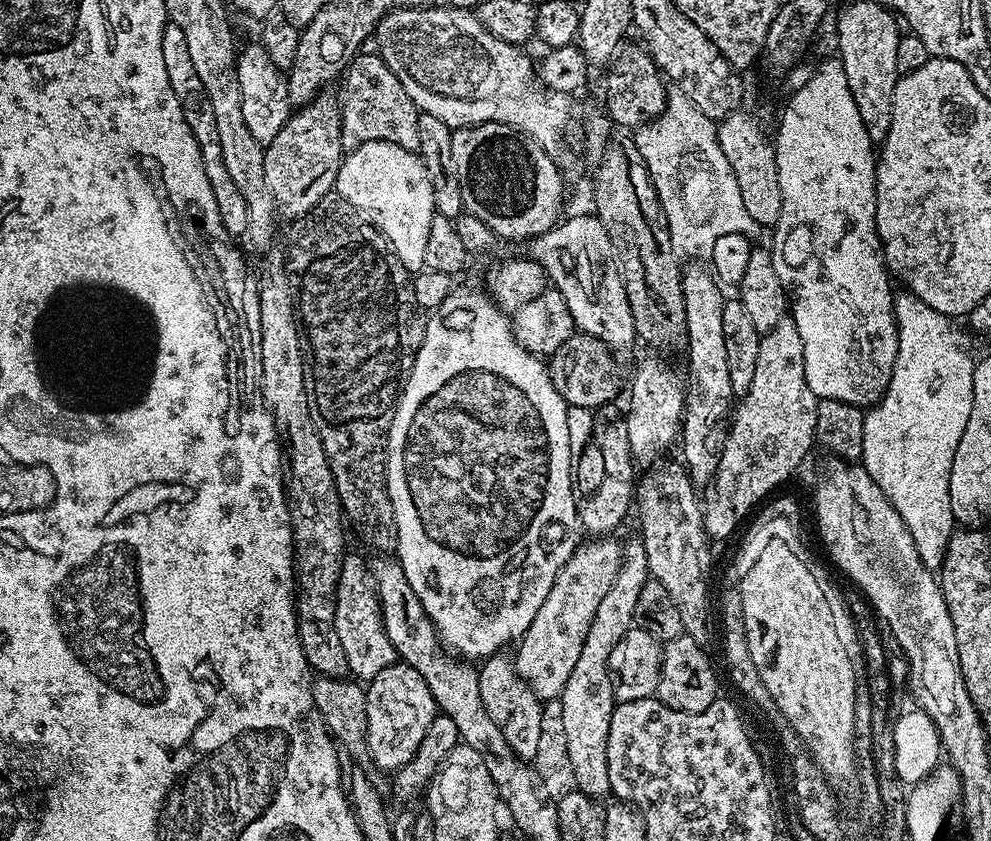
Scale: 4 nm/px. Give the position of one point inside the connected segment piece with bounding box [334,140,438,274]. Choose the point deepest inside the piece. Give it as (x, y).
(390, 186)

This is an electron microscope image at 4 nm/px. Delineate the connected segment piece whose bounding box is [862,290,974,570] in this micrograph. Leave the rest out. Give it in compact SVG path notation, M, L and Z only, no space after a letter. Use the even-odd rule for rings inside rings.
M900 290L892 297L892 309L898 330L898 354L894 358L894 368L890 374L890 382L884 391L884 397L877 404L871 405L864 414L864 437L862 438L862 463L870 478L878 482L878 490L886 494L890 506L898 510L902 522L906 522L906 530L910 530L910 538L914 538L914 546L918 546L918 554L928 568L938 570L944 561L948 543L954 531L954 521L950 510L950 466L954 466L954 450L958 450L958 442L962 442L962 430L966 430L966 422L970 422L970 406L974 402L974 360L968 357L966 349L960 345L960 336L949 317L944 316L934 306L926 306L922 298L913 292Z

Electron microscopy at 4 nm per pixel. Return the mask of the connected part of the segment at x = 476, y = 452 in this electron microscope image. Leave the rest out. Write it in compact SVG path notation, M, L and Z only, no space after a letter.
M453 290L427 317L424 325L425 341L418 350L414 372L406 384L404 404L398 406L395 427L390 430L388 444L388 492L396 500L398 521L394 539L395 559L400 561L406 582L410 582L414 594L418 594L426 614L432 619L433 626L440 634L441 644L449 652L469 662L497 655L504 650L500 648L506 647L512 639L515 641L523 637L530 622L534 622L534 614L538 614L542 602L546 602L546 594L550 594L550 586L554 586L558 570L578 547L578 496L574 491L570 430L566 430L569 405L555 389L547 363L526 351L513 333L511 319L483 291L480 292Z

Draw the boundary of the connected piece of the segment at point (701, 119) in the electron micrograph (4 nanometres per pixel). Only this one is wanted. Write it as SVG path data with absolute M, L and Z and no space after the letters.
M672 90L660 115L634 132L636 149L646 162L648 177L668 223L670 242L681 257L711 257L714 242L722 234L742 234L756 242L762 232L761 224L750 218L742 202L738 178L734 178L734 170L730 170L730 162L722 154L717 127L717 121L706 118L686 94Z

